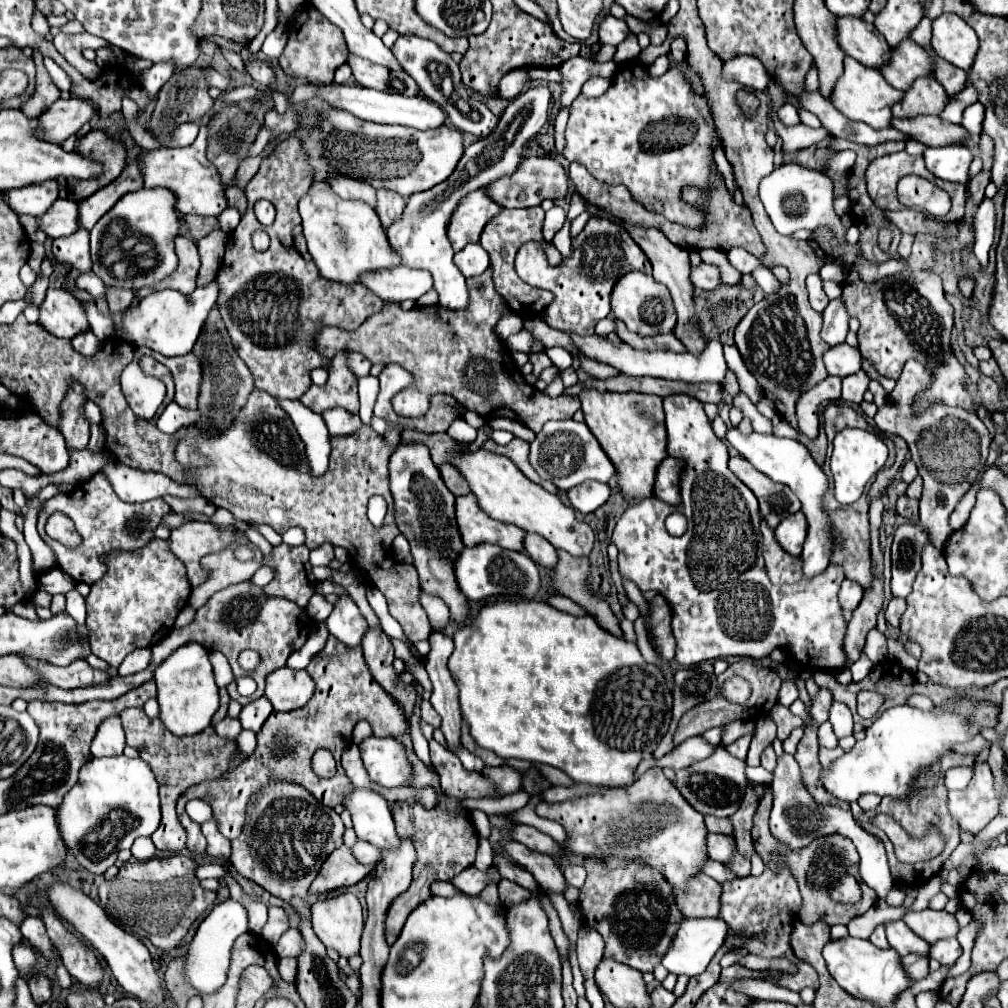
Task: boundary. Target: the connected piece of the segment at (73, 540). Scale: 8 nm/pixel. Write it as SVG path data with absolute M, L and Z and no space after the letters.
M54 512L48 522L46 522L46 534L58 542L64 542L66 546L74 546L80 542L74 524L68 516L64 516L62 512Z

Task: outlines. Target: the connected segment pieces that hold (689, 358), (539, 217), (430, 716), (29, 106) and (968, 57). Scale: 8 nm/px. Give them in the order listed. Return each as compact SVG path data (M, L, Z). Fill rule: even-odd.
M566 332L566 336L572 340L572 344L576 346L576 350L588 358L588 360L596 360L602 364L608 364L612 368L616 368L618 372L626 374L626 376L634 376L634 378L642 378L642 376L654 376L654 378L666 378L666 380L682 380L682 382L718 382L722 384L726 374L728 374L728 366L724 362L724 354L722 354L722 344L716 340L710 340L706 344L706 348L700 354L692 354L692 352L648 352L648 350L636 350L624 342L612 342L606 336L598 336L598 334L590 334L590 336L580 336L576 332Z
M540 206L534 208L524 208L524 210L502 210L498 216L494 216L482 230L480 236L480 244L482 248L488 252L490 256L490 266L494 272L494 286L498 290L498 294L508 302L508 306L524 316L538 316L542 314L542 310L552 302L552 294L548 290L540 290L534 288L526 282L522 282L514 270L514 256L518 252L518 248L526 242L539 242L543 248L549 263L552 266L558 266L562 262L562 255L554 245L545 242L542 238L542 222L544 222L544 210Z
M422 700L420 708L422 708L422 720L432 724L434 728L438 728L440 726L440 718L438 718L438 712L432 708L432 704L428 700Z
M34 50L34 62L36 62L36 90L34 94L20 106L20 110L28 116L28 118L36 118L42 110L46 110L52 102L56 102L60 98L60 90L52 84L44 64L42 64L42 56Z
M942 14L932 20L932 48L946 62L970 70L978 50L978 38L960 16Z

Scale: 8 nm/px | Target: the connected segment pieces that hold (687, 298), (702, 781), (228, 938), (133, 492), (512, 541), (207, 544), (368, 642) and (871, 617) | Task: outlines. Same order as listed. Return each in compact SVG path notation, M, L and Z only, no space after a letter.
M586 200L586 212L588 212L590 216L596 216L596 218L608 218L612 224L624 228L624 230L632 236L632 240L634 240L634 242L642 248L642 252L648 256L648 260L650 260L650 264L652 264L652 268L654 268L654 278L656 278L658 282L662 282L662 284L670 290L670 294L672 294L674 308L676 308L676 314L678 314L678 324L676 324L676 328L674 328L674 334L682 340L682 344L686 346L686 350L694 350L694 352L702 350L702 346L706 344L706 340L698 334L698 328L694 326L694 302L692 302L692 290L694 290L694 286L692 286L692 282L690 282L690 278L688 278L688 276L690 276L688 250L682 250L680 246L672 244L658 228L644 228L644 226L630 224L630 222L626 222L624 218L612 214L610 210L604 210L604 208L598 208L598 206L590 204L588 200Z
M716 746L716 750L708 758L694 762L688 768L676 770L674 786L686 798L686 802L694 810L698 810L700 814L704 814L704 816L712 814L718 818L728 818L738 810L738 806L746 794L746 788L748 788L744 768L746 768L746 762L730 756L724 746Z
M228 898L226 902L214 906L214 910L198 926L196 936L192 938L188 952L184 956L184 974L188 974L188 982L194 990L198 990L201 995L211 994L224 986L234 940L246 930L248 930L248 918L246 918L246 910L242 908L242 904Z
M116 462L104 466L102 472L108 476L114 492L124 502L144 502L152 498L162 498L166 494L178 498L196 498L196 490L192 486L180 486L158 472L138 472Z
M472 494L456 498L456 522L464 546L494 542L506 550L522 550L522 530L514 524L498 522L482 512Z
M184 522L182 526L178 528L172 528L170 532L170 552L180 558L188 570L188 580L192 586L200 586L204 580L206 580L206 572L200 568L200 558L204 558L206 554L212 554L212 552L220 552L222 548L226 548L232 540L234 540L234 534L238 534L238 530L234 532L222 532L216 524L210 524L210 522Z
M368 628L368 632L362 638L362 648L364 648L366 664L368 664L374 680L384 690L388 690L394 698L398 698L398 702L402 702L402 706L406 706L406 716L410 716L414 702L416 702L416 692L412 688L410 690L396 688L398 672L392 668L394 646L392 646L390 638L384 634L382 628Z
M874 572L874 586L864 594L860 606L854 610L844 636L844 654L850 662L856 662L860 658L868 632L876 628L876 616L882 602L884 602L884 584Z

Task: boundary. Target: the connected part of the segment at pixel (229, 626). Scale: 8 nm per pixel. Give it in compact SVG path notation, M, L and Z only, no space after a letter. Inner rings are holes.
M252 582L246 584L238 584L236 588L248 586L248 592L240 592L238 596L212 596L194 616L194 620L180 628L180 630L172 630L166 638L163 638L158 644L152 646L152 659L150 664L156 666L160 664L168 654L172 654L176 648L180 648L182 644L188 642L200 642L204 648L208 650L220 650L232 670L234 676L250 676L256 680L258 690L252 694L254 698L260 698L264 694L264 678L268 672L274 672L276 668L286 666L286 660L292 652L300 650L302 644L306 642L308 634L310 634L310 626L314 624L310 620L310 616L306 614L306 610L298 608L294 602L288 602L284 598L274 598L274 596L266 596L266 592L260 586L254 586ZM244 650L254 650L260 654L260 660L264 662L264 674L248 674L240 664L238 664L238 656Z

